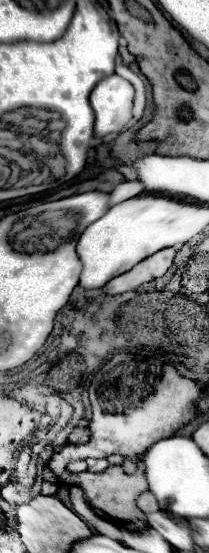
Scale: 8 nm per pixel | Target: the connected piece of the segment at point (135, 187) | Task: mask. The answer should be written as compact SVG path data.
M124 181L124 183L118 183L114 185L114 189L110 191L110 205L116 205L120 201L126 201L130 197L136 197L142 193L142 187L138 183L132 183L132 181Z

